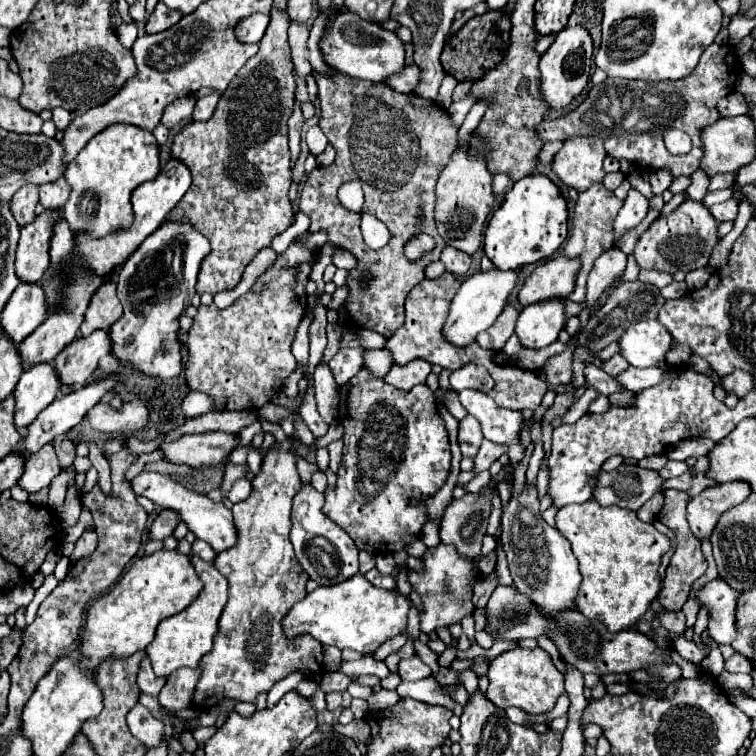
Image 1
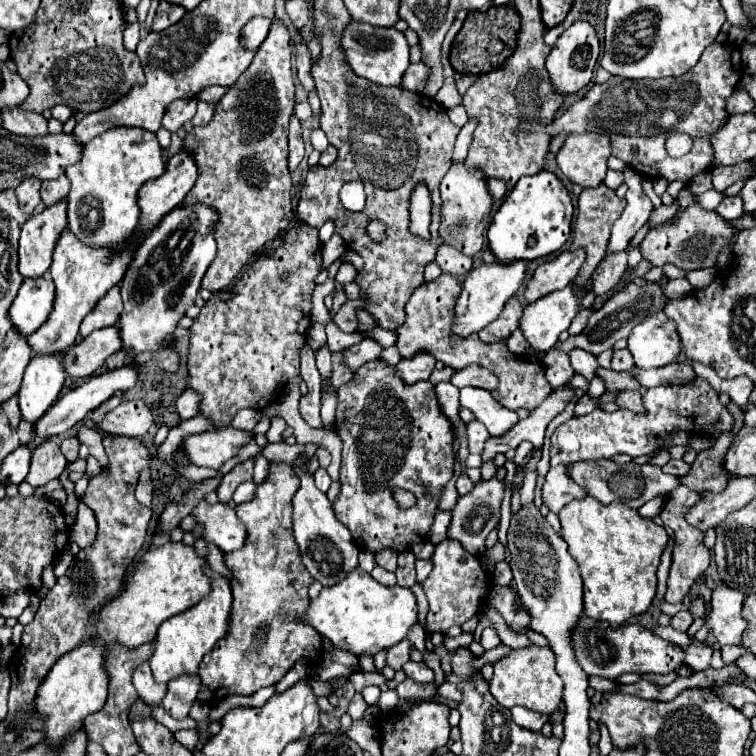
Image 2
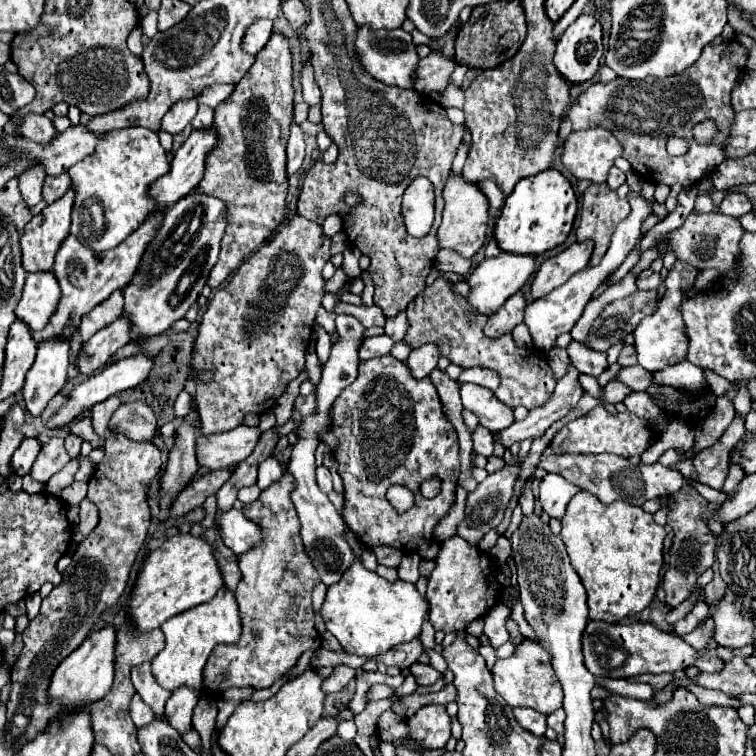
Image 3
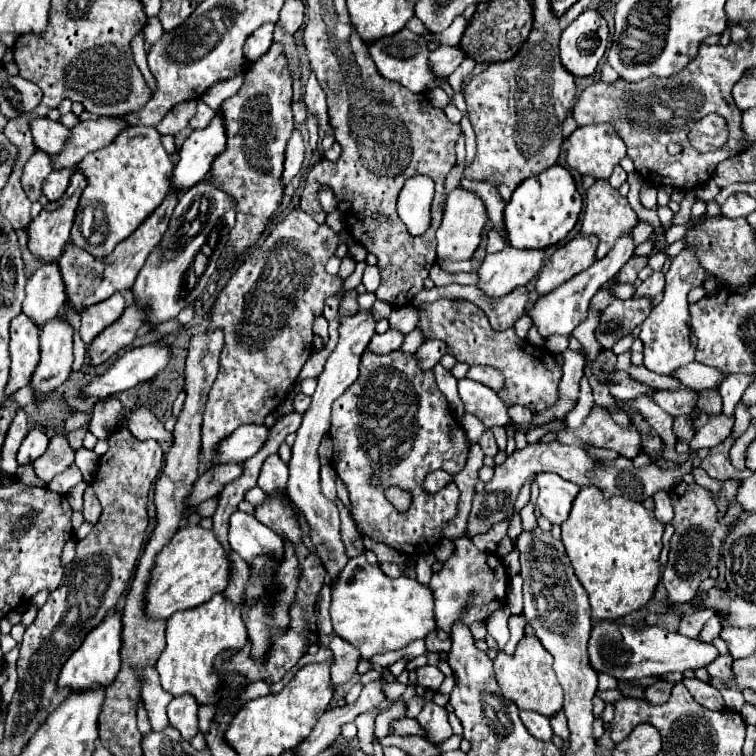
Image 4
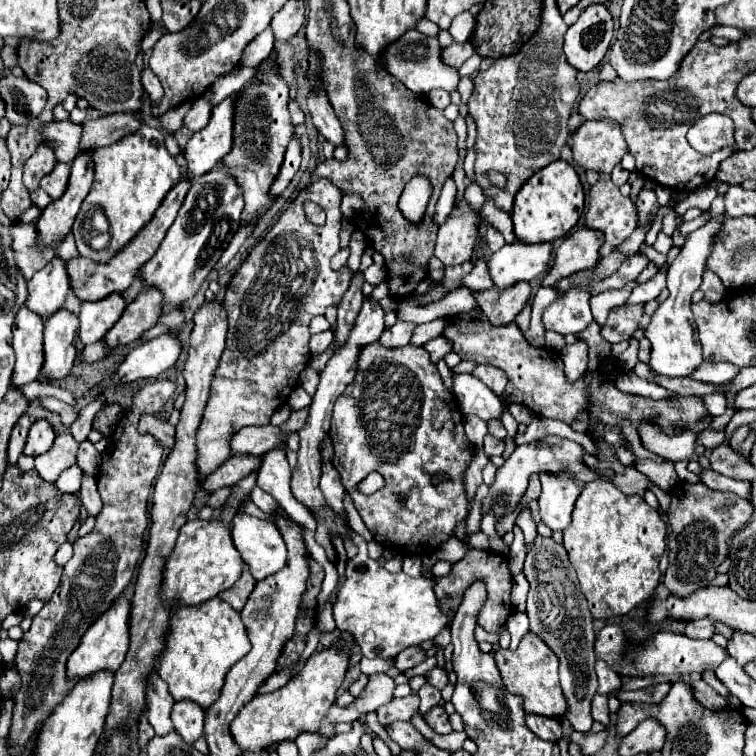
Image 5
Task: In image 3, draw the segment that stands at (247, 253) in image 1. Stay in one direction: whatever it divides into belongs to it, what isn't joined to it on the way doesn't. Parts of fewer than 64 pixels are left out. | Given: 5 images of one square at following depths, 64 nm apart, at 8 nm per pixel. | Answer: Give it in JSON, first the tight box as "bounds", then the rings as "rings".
{"bounds":[196,30,292,286],"rings":[[[274,30],[268,46],[256,54],[256,62],[234,86],[234,92],[214,110],[212,128],[220,136],[220,144],[208,154],[204,178],[196,192],[224,200],[228,212],[228,228],[220,242],[220,256],[214,264],[208,286],[222,286],[244,262],[248,254],[256,252],[276,228],[288,220],[286,192],[286,140],[290,134],[292,108],[292,58],[288,38]]]}

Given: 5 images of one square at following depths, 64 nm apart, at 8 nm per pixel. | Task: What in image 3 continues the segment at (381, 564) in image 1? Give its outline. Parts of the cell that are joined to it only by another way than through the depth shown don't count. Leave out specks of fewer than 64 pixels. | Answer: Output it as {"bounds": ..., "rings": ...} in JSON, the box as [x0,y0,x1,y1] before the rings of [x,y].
{"bounds":[372,546,402,568],"rings":[[[378,546],[378,548],[372,548],[372,552],[376,554],[378,564],[384,564],[388,568],[398,568],[400,558],[402,558],[402,552],[390,546]]]}

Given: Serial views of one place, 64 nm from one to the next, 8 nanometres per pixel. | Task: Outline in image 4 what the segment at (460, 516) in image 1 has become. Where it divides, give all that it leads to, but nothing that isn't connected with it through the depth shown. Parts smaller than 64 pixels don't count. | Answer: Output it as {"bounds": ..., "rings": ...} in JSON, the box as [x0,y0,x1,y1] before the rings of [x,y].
{"bounds":[466,442,692,538],"rings":[[[558,442],[528,444],[524,450],[510,454],[506,458],[506,462],[494,470],[494,476],[492,476],[490,482],[486,482],[484,492],[474,494],[466,534],[470,538],[474,538],[478,534],[488,532],[494,524],[502,522],[506,518],[506,512],[514,506],[516,496],[520,492],[520,486],[526,482],[526,478],[534,476],[536,472],[556,472],[558,476],[574,482],[580,488],[582,486],[596,486],[596,488],[602,490],[604,498],[622,496],[626,500],[630,498],[630,500],[636,500],[636,502],[644,502],[646,498],[652,498],[658,490],[670,492],[676,484],[682,482],[684,474],[689,473],[692,469],[691,460],[686,461],[680,468],[664,468],[656,462],[642,466],[642,468],[634,468],[632,460],[628,460],[624,456],[618,456],[616,460],[598,460],[598,458],[586,454],[586,450],[576,448],[576,446],[564,446],[564,444],[558,444]]]}

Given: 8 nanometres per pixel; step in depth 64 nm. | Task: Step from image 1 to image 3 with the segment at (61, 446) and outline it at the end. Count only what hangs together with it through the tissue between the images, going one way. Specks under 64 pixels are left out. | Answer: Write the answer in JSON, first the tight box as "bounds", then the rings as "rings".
{"bounds":[64,434,82,458],"rings":[[[68,434],[66,436],[64,448],[66,448],[66,452],[68,452],[70,458],[76,458],[80,454],[80,446],[82,446],[82,440],[78,436],[74,436],[74,434]]]}

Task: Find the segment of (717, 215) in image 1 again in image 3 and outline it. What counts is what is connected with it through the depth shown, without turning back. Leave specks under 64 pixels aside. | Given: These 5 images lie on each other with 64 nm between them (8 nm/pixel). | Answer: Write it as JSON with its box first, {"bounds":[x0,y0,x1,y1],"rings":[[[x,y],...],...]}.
{"bounds":[720,192,752,218],"rings":[[[738,192],[728,194],[720,204],[720,212],[726,216],[732,216],[732,218],[740,218],[742,214],[746,214],[750,210],[752,210],[752,206],[750,206],[748,198],[744,194],[738,194]]]}

